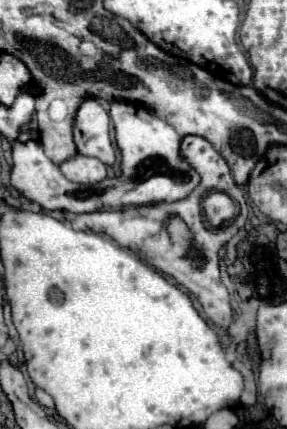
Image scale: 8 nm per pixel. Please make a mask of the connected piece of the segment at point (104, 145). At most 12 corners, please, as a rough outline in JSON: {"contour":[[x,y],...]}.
{"contour":[[84,98],[74,118],[82,156],[116,162],[110,116],[98,98]]}

